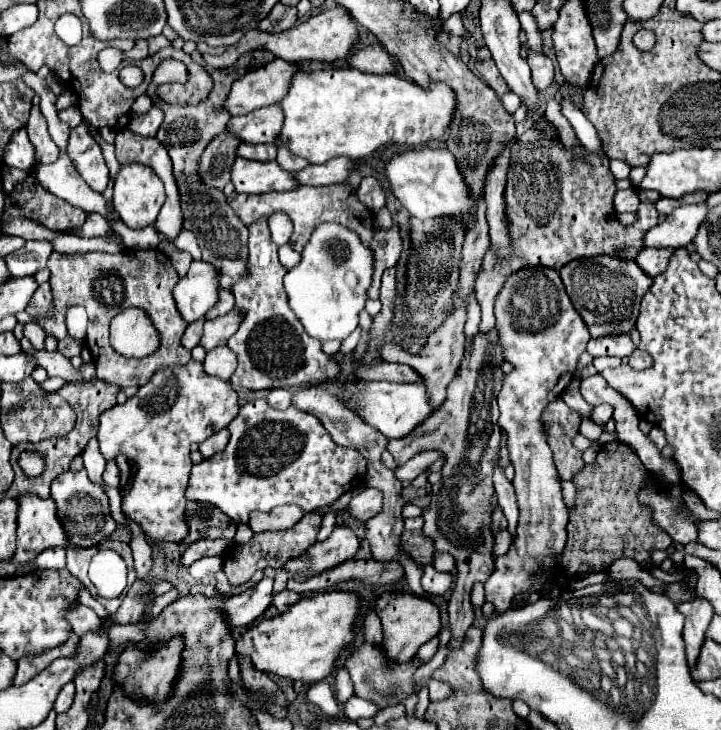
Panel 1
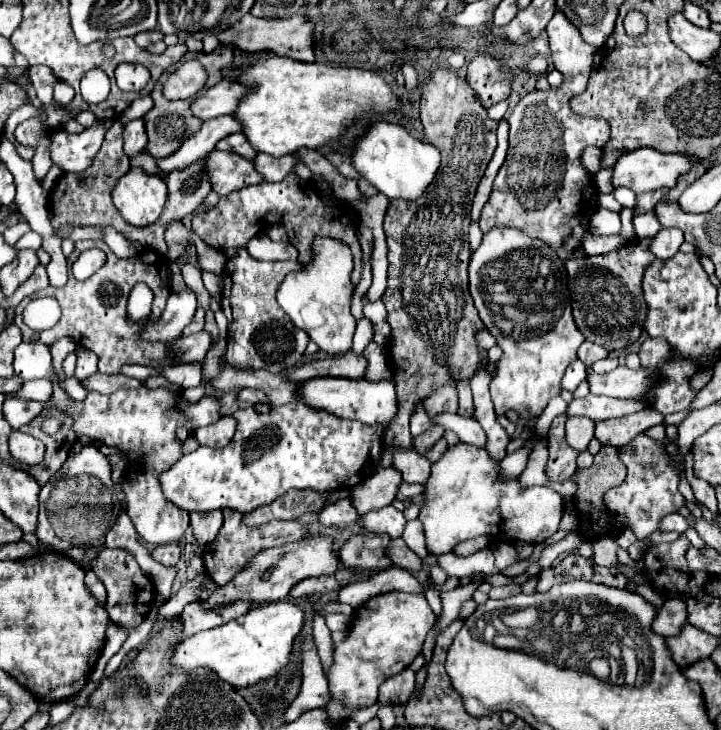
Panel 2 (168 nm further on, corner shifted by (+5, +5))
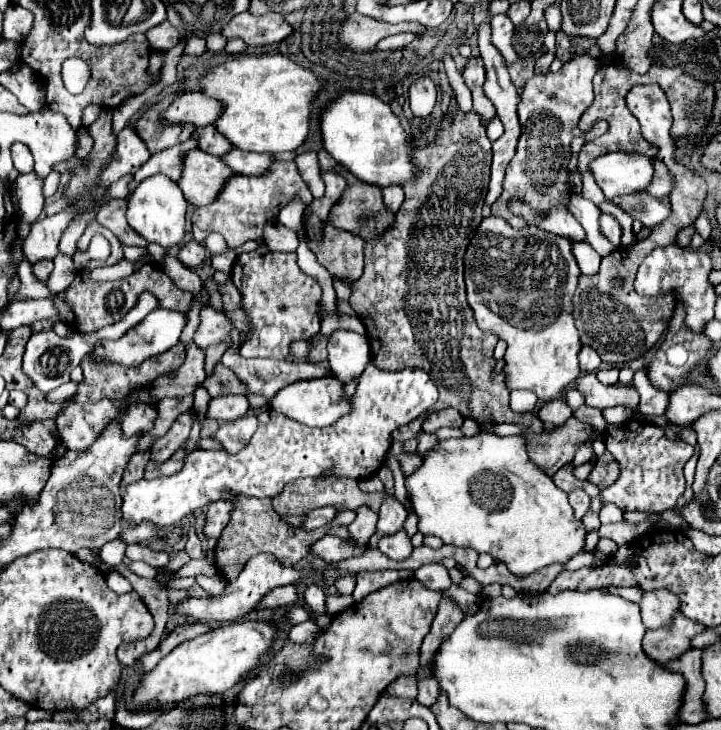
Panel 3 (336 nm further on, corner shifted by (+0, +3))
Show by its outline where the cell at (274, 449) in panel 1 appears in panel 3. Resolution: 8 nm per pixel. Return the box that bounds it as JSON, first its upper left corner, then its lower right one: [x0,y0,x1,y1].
[122,361,438,527]

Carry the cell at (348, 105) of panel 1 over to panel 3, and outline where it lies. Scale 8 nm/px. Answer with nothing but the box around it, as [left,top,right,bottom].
[202,55,324,153]

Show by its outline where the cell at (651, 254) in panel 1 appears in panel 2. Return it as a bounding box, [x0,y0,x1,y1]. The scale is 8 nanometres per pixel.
[651,229,685,259]

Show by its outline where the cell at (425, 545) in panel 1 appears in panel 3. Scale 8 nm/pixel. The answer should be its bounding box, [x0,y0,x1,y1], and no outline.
[312,535,366,563]

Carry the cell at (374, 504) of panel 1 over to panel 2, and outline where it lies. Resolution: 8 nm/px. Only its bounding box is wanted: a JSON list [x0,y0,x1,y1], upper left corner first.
[319,499,357,527]

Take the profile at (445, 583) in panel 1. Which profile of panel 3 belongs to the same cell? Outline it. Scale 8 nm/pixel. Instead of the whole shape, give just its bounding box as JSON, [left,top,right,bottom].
[378,531,414,561]

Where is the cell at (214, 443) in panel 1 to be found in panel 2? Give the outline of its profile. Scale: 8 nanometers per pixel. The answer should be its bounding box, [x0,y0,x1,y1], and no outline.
[193,417,237,447]

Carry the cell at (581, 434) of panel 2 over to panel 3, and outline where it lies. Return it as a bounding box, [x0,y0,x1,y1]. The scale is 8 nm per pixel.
[572,439,594,467]

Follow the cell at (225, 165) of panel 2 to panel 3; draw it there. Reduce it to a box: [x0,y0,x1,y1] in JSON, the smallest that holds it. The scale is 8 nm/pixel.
[178,149,238,207]

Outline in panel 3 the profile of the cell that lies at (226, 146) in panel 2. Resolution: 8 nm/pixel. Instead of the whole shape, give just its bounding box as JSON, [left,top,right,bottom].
[196,127,234,155]

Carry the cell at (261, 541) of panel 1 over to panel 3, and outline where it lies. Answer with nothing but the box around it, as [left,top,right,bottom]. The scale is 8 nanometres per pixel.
[214,497,326,581]

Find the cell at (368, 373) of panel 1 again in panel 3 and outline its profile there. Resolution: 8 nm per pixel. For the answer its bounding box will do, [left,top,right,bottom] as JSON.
[222,325,330,399]

